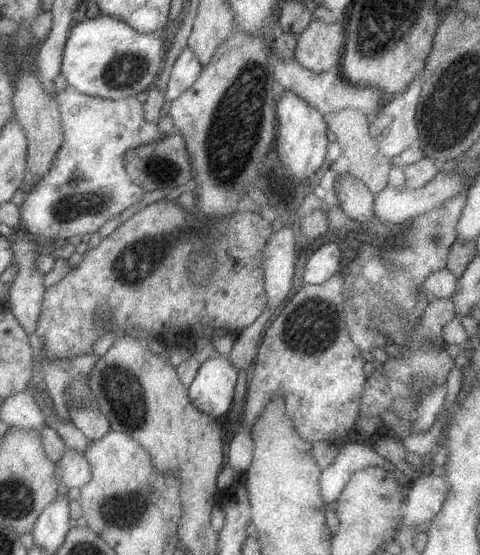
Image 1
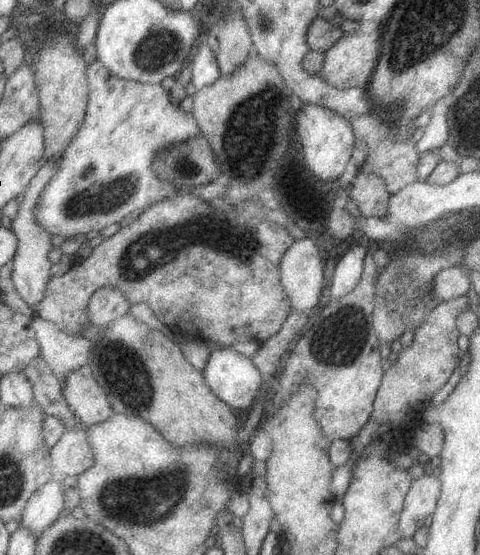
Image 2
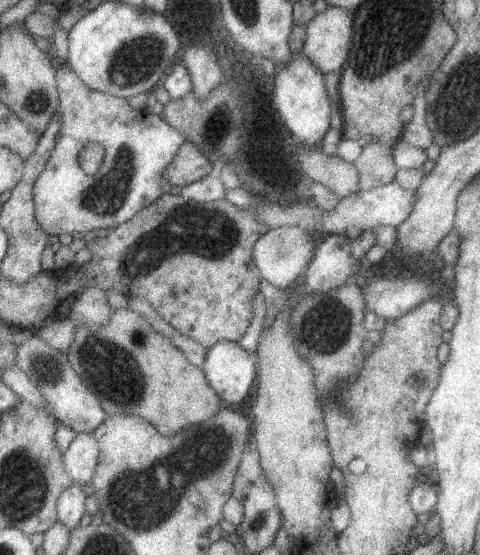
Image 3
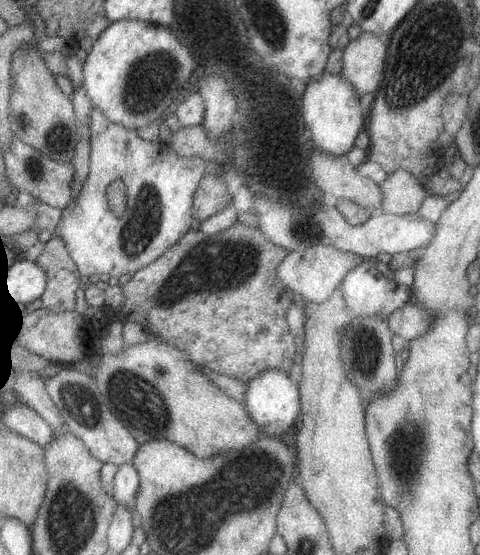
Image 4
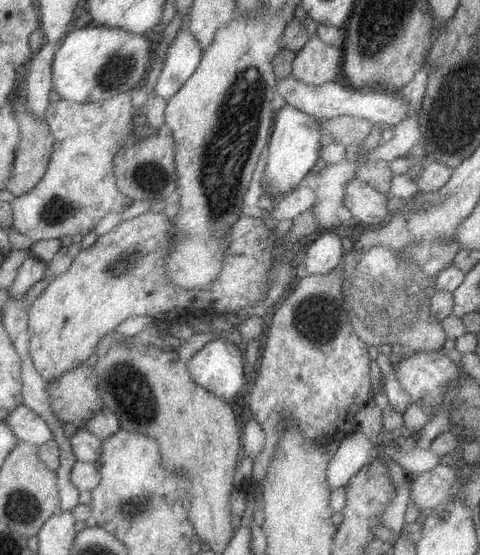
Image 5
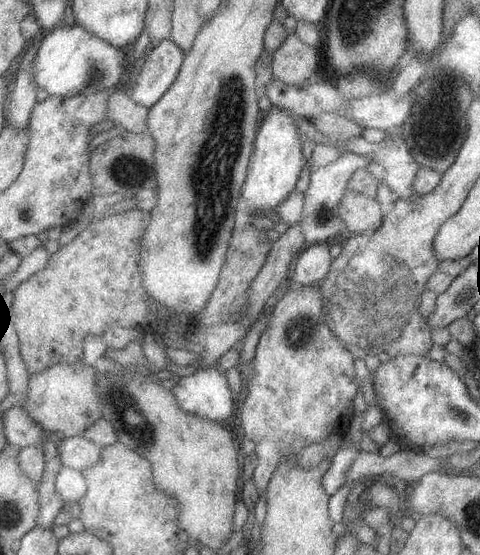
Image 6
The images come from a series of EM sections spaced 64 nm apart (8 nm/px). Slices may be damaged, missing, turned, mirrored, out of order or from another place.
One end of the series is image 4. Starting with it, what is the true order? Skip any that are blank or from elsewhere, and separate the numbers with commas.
4, 3, 2, 1, 5, 6

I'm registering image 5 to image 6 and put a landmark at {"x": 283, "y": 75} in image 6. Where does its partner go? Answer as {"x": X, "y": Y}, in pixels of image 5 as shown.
{"x": 301, "y": 80}

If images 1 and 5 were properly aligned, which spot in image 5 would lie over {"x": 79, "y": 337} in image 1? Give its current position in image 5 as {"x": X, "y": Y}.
{"x": 71, "y": 342}

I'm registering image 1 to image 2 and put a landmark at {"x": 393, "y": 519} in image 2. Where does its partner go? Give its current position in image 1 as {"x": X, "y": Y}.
{"x": 393, "y": 524}

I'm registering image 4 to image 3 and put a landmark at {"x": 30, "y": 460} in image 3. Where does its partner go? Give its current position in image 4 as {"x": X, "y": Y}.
{"x": 77, "y": 502}

